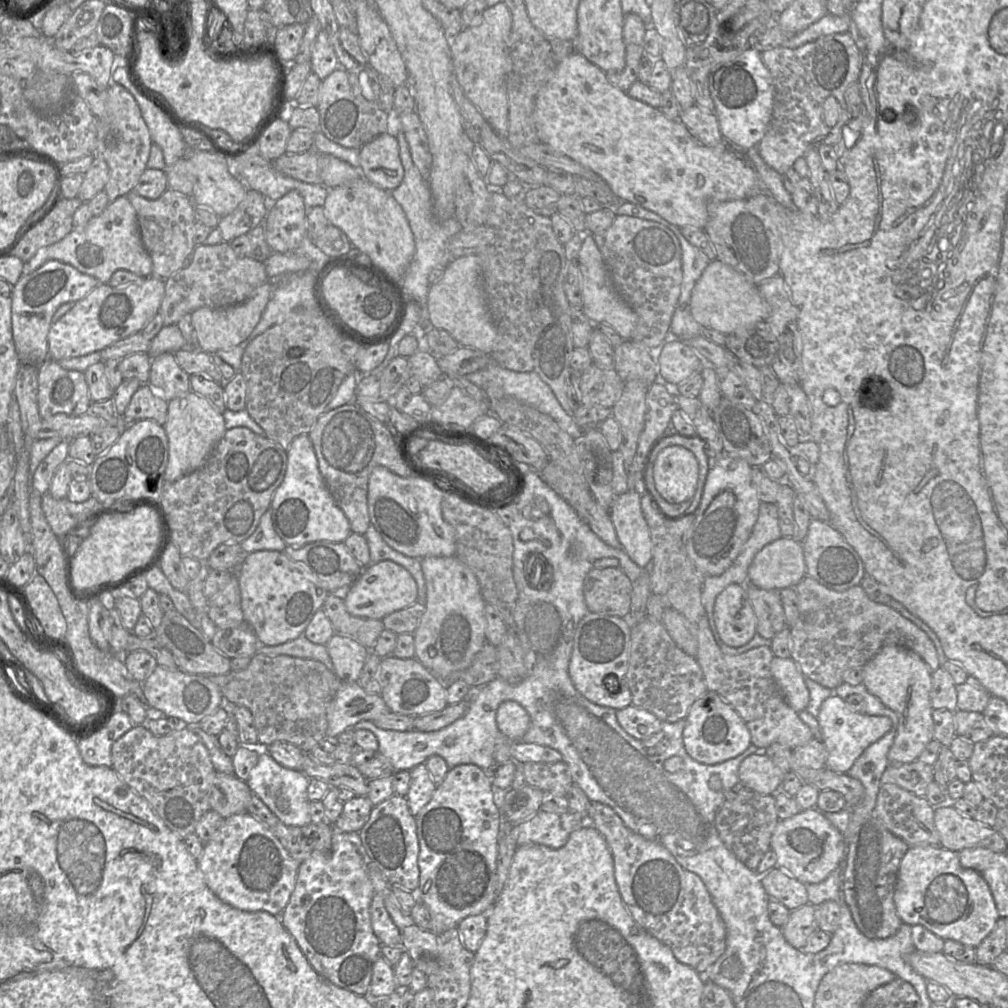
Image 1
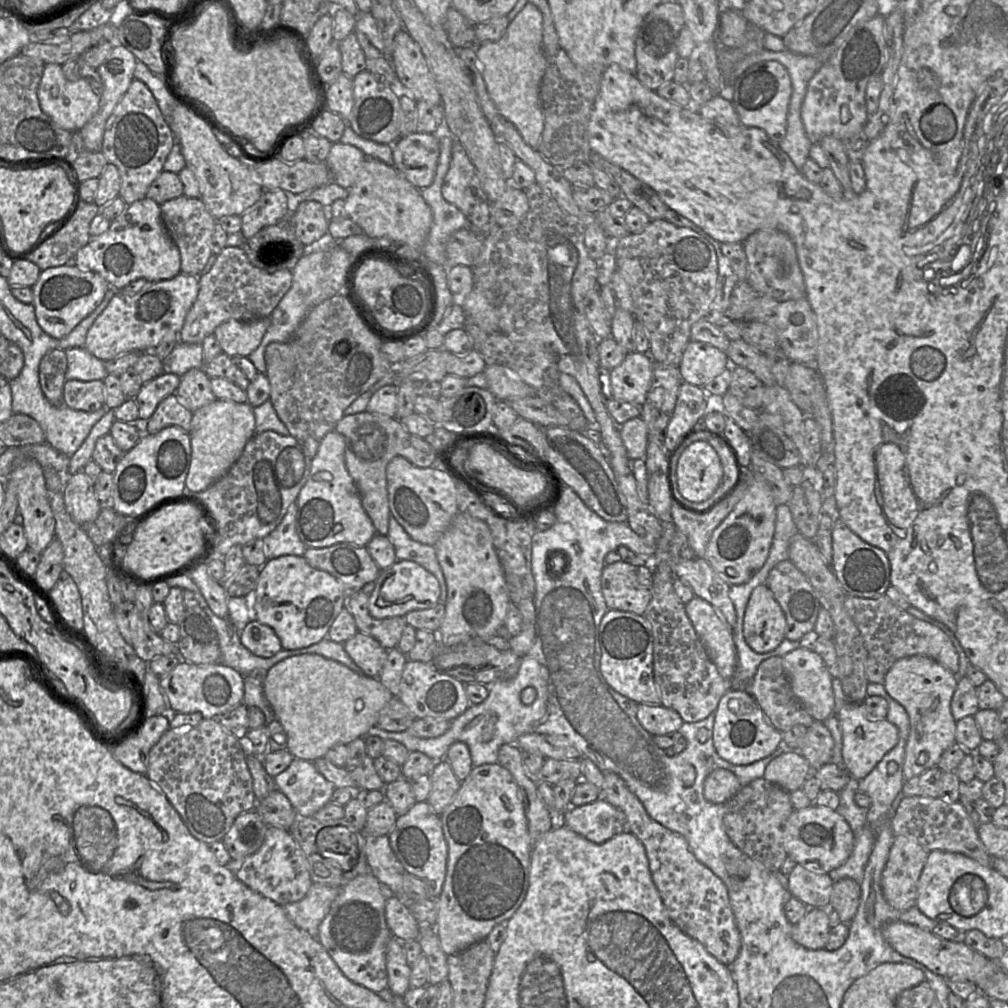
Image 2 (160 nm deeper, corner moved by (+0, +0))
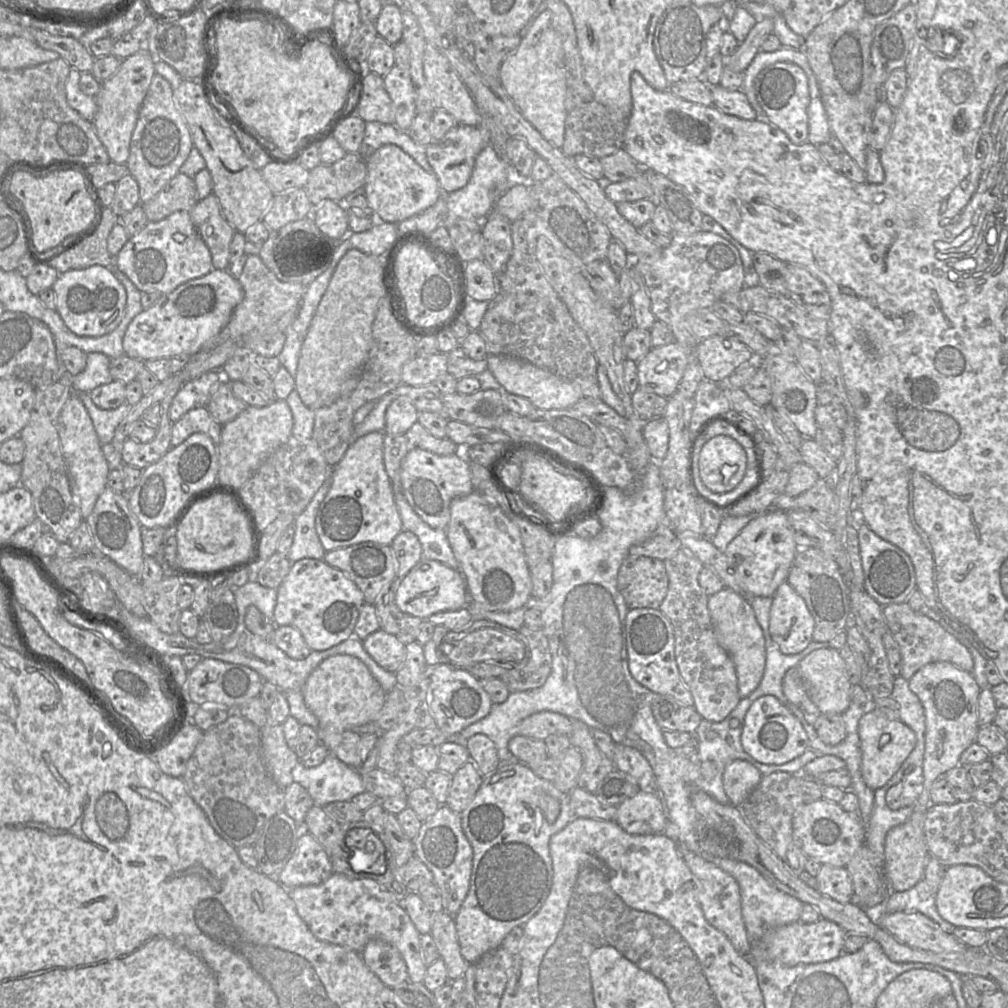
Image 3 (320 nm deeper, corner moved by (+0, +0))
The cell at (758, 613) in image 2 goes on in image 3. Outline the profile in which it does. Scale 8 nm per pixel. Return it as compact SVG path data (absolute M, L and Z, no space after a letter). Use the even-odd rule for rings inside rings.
M786 582L773 595L768 635L784 655L801 653L813 642L814 619L803 598Z

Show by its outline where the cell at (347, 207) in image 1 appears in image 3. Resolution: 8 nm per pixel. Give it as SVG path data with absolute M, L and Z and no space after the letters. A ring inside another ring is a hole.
M394 144L382 146L366 160L367 177L362 188L377 221L398 224L426 211L441 197L442 190L435 174L422 168L409 154Z

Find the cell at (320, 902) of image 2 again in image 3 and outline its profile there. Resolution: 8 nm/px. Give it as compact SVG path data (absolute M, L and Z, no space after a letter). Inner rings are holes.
M332 874L318 885L298 886L290 891L297 913L316 938L327 943L348 948L360 954L365 945L379 939L394 947L402 956L409 976L409 981L423 982L427 971L420 951L421 934L416 929L407 912L399 906L395 895L384 889L372 879L352 879L343 874Z

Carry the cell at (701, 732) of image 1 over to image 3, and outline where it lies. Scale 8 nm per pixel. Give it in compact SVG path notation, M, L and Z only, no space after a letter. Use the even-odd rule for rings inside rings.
M761 696L752 702L743 722L741 744L753 759L769 765L787 763L809 749L802 723L773 696Z

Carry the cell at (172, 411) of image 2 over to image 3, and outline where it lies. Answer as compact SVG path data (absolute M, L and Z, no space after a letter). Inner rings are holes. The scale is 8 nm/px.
M195 407L172 424L171 444L173 447L177 446L194 433L206 435L218 444L221 439L221 429L222 425L205 407Z

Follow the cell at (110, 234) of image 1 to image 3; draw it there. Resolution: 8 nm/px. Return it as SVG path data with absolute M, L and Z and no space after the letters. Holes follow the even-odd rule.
M177 211L160 221L148 222L139 233L129 238L114 258L114 265L140 292L155 291L160 294L169 294L181 284L202 277L213 270L210 250L196 230L189 211Z

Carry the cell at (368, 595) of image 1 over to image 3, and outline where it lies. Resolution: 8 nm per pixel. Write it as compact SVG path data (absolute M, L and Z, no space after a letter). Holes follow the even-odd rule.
M422 559L402 578L395 594L395 603L402 612L427 619L438 612L468 607L470 598L465 578L459 570L436 560Z

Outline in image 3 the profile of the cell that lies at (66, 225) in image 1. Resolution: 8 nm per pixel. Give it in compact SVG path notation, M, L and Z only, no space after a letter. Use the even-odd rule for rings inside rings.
M105 207L102 214L100 224L93 230L87 230L72 237L65 239L61 245L65 248L63 251L48 257L48 266L54 268L59 273L64 273L70 270L80 270L91 266L99 265L110 267L114 265L114 258L110 255L107 249L107 238L113 226L119 222L119 217Z

